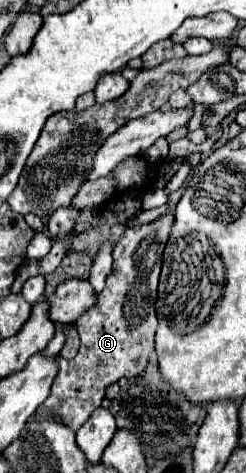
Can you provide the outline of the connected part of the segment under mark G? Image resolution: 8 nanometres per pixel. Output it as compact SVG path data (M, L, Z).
M173 213L161 215L151 223L125 229L113 249L113 271L107 277L105 289L99 293L95 307L85 311L75 327L81 337L79 353L73 359L59 357L59 373L51 385L51 395L39 405L35 417L59 417L69 429L77 431L91 413L101 407L105 389L121 377L135 379L149 363L153 353L153 337L157 331L157 281L163 263L163 249L173 227Z

